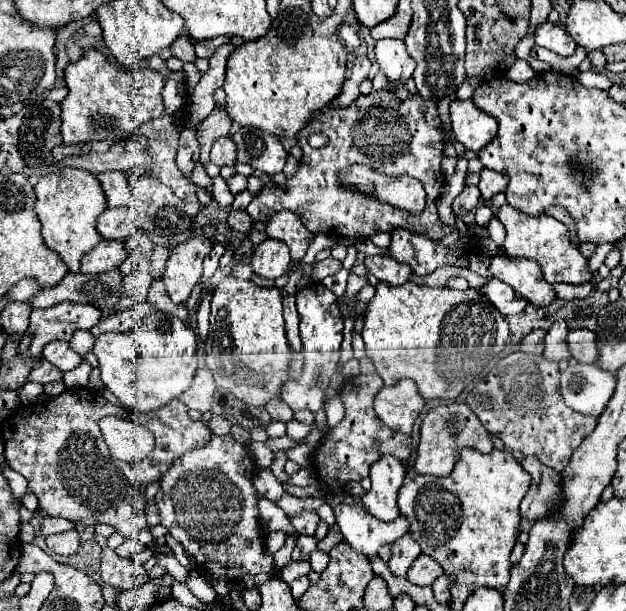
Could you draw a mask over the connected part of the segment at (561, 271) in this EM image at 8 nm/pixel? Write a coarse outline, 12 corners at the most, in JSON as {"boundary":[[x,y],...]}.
{"boundary":[[521,214],[497,218],[511,258],[539,262],[549,284],[591,282],[587,258],[559,220]]}

